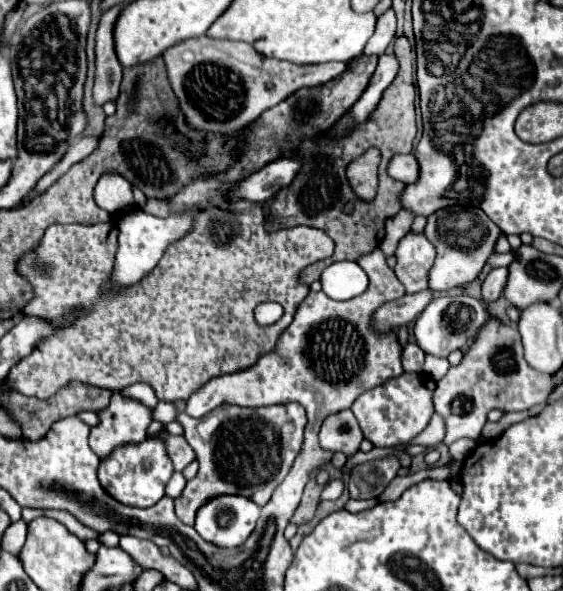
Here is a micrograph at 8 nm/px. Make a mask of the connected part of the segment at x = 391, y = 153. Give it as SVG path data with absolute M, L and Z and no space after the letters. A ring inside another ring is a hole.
M405 35L395 39L395 57L399 61L399 73L393 79L393 83L383 91L383 97L377 105L377 109L371 113L365 125L357 127L351 135L339 139L339 141L303 141L303 145L297 149L299 155L303 155L305 165L297 173L295 181L281 189L273 201L267 203L267 209L271 211L269 225L271 229L281 229L281 227L291 227L291 225L311 225L327 231L333 241L335 241L335 253L329 259L323 259L319 263L309 265L303 273L301 279L305 283L319 281L321 273L325 267L329 267L335 261L345 261L345 259L357 259L361 255L367 255L369 251L377 249L379 243L383 241L385 235L385 221L395 215L401 209L401 195L405 189L403 181L393 179L387 173L389 161L399 155L399 153L411 153L413 151L413 141L417 137L417 117L415 117L415 83L413 83L413 71L415 71L415 55L411 49L411 43ZM369 147L377 147L383 153L381 159L381 183L375 201L369 205L361 201L359 197L351 197L351 187L347 183L347 165L361 157ZM353 201L353 211L347 213L345 205Z

